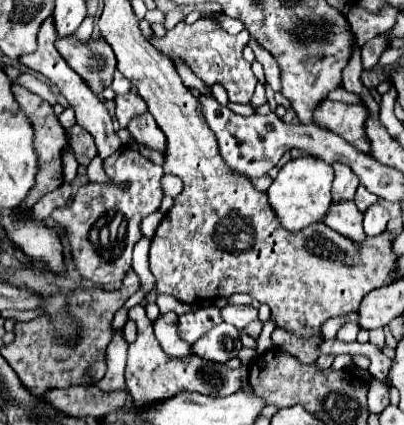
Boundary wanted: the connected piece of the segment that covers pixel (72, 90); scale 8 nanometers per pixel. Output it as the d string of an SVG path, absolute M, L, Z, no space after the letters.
M53 16L45 18L45 22L41 24L41 30L37 34L37 52L33 54L25 54L19 58L21 64L25 64L27 68L43 74L47 80L51 80L52 84L55 84L59 88L59 92L67 98L67 102L71 104L71 108L75 110L75 116L77 116L77 124L81 128L85 128L93 138L95 138L95 144L97 144L97 152L101 158L107 158L111 156L119 146L121 146L121 140L117 138L117 134L113 132L112 117L109 116L109 112L103 102L89 90L89 86L85 86L85 82L81 82L79 74L68 66L67 62L61 58L61 54L57 52L55 48L55 40L57 40L57 30L53 28Z

